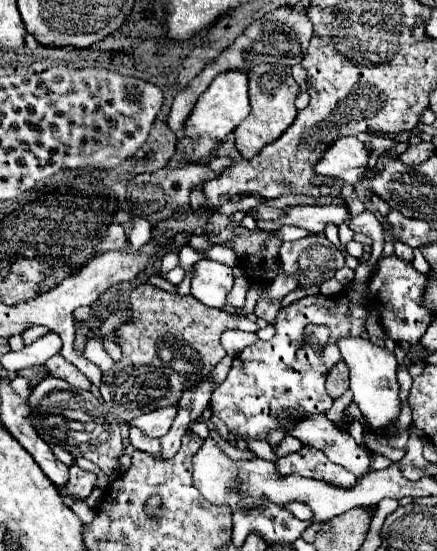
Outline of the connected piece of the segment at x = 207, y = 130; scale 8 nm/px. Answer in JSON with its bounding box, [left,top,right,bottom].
[184,71,250,163]

